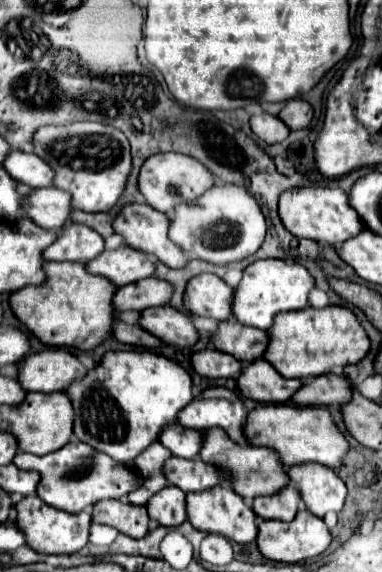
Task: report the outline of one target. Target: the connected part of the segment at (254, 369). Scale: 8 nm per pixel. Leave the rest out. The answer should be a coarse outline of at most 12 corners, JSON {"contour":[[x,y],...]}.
{"contour":[[265,358],[245,364],[235,384],[245,398],[283,404],[303,382]]}

